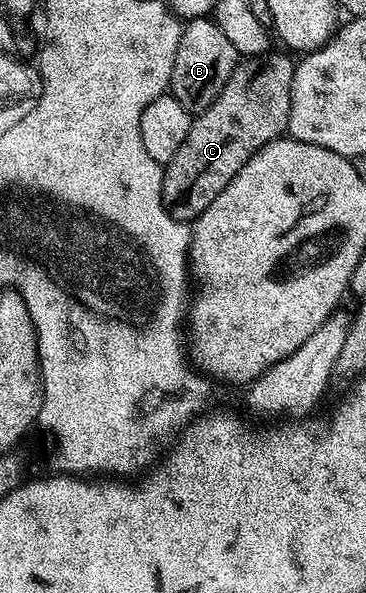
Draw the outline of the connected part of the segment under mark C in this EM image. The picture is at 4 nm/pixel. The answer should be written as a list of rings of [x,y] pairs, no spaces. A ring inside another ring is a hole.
[[[274,52],[243,60],[235,67],[216,103],[191,120],[180,151],[165,162],[162,202],[178,221],[193,222],[206,210],[208,203],[232,183],[236,171],[240,171],[254,153],[289,130],[296,61],[289,52]]]

